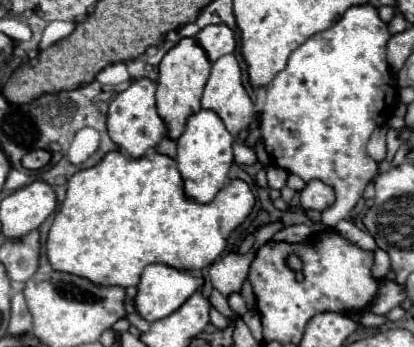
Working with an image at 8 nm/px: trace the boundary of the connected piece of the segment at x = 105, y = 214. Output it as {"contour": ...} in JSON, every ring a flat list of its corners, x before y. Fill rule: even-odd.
{"contour":[[122,151,108,153,96,167,74,173,68,181,66,199,62,201,46,239,46,257,54,271,72,273,104,287,130,287,140,281,146,265,160,263,180,271,198,271,208,267,226,247,226,237,252,211,254,195,250,187,234,179,210,203,198,205,182,191,182,179,176,161,166,155,148,159,130,159]]}

